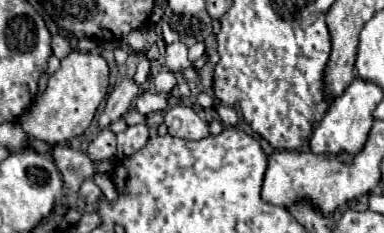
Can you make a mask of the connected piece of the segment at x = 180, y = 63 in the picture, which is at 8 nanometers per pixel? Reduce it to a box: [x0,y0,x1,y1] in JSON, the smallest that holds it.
[165,44,191,72]

